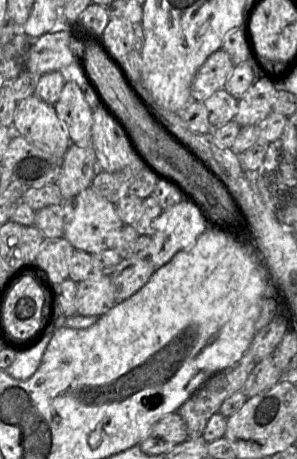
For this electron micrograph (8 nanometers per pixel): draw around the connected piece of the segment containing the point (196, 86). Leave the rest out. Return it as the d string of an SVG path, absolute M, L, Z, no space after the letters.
M223 49L212 53L194 77L190 88L192 99L203 102L215 91L224 88L233 68L229 55Z

